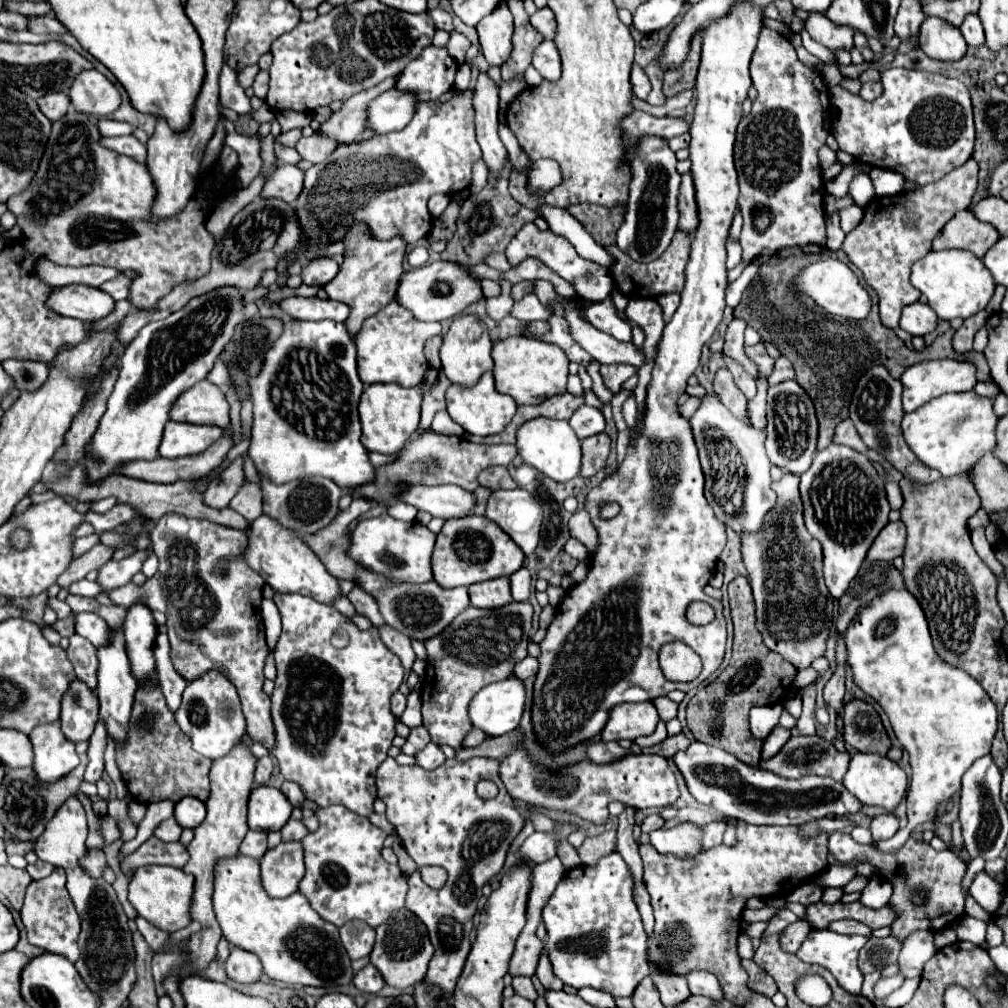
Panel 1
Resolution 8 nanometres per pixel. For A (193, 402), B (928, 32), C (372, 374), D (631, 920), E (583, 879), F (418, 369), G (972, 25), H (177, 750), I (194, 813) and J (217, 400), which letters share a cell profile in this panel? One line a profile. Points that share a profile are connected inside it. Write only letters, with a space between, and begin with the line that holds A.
A J
B
C F
D E
G
H
I

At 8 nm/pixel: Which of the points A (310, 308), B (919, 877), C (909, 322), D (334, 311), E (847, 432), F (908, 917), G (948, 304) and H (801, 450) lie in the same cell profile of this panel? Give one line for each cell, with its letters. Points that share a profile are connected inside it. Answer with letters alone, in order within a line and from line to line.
A D
B F
C
E
G
H

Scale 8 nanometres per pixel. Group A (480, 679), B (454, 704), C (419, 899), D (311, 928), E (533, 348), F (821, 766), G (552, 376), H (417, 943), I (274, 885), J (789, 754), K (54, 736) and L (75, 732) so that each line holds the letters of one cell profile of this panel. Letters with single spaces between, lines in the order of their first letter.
A B
C
D
E G
F J
H
I
K
L

